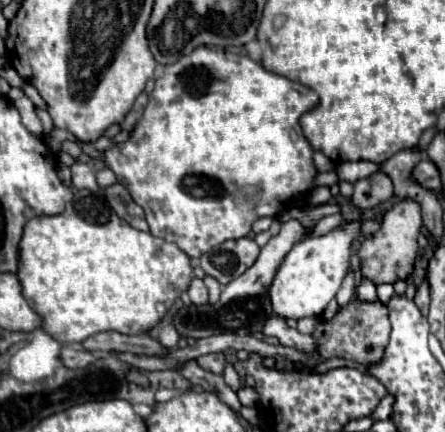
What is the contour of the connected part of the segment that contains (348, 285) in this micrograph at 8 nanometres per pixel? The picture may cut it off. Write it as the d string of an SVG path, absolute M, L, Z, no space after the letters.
M351 266L349 267L349 271L346 277L343 280L342 286L338 293L336 294L336 299L339 307L344 307L349 303L355 286L355 275L352 271Z

